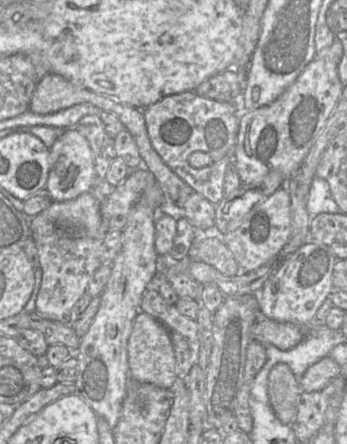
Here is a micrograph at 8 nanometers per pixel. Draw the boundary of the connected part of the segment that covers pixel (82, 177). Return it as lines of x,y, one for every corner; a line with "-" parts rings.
68,128
57,138
49,151
49,176
46,188
52,200
68,201
88,192
92,187
95,165
94,155
87,139
76,128

